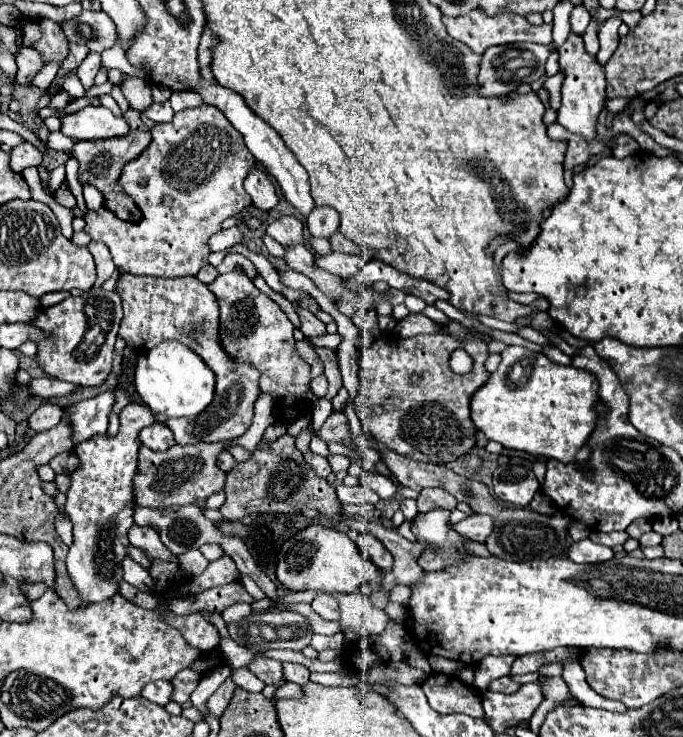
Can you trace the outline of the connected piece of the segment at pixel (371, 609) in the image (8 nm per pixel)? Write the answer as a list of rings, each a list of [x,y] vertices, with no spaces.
[[[360,593],[336,595],[340,603],[340,627],[344,633],[358,631],[362,637],[382,635],[388,625],[388,615],[372,605],[370,599],[364,599]]]

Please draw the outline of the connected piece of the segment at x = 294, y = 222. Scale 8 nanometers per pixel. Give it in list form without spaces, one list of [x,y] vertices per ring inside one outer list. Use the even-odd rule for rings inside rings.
[[[284,215],[268,225],[266,233],[282,245],[298,245],[304,243],[304,225],[294,215]]]

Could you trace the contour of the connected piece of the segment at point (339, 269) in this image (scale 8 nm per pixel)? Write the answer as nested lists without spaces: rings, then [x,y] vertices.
[[[330,253],[330,255],[320,257],[316,265],[342,279],[348,279],[364,267],[364,259],[360,255],[350,255],[350,253]]]

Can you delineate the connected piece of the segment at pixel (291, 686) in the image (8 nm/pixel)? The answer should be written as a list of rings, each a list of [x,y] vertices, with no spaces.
[[[286,682],[275,691],[275,698],[277,699],[300,697],[302,697],[302,688],[293,682]]]

